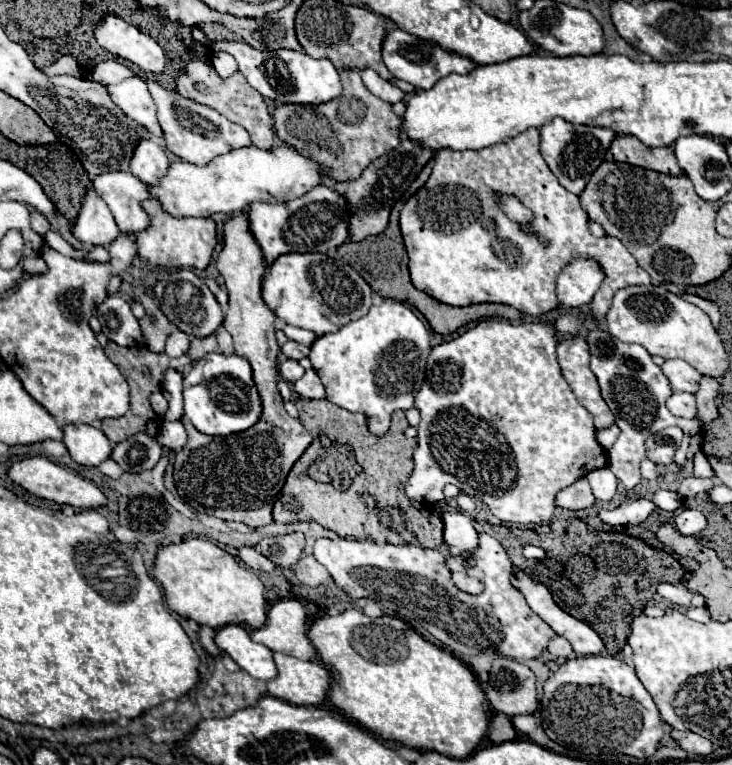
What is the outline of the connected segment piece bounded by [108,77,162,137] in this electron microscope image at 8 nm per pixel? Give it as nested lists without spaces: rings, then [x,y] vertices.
[[[140,77],[126,79],[118,85],[108,85],[112,101],[136,123],[140,123],[150,135],[162,137],[162,129],[156,119],[156,105],[148,93],[146,83]]]

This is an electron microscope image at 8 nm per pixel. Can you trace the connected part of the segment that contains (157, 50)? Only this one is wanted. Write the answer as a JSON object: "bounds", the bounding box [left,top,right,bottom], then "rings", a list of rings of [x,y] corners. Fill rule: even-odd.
{"bounds":[94,15,166,71],"rings":[[[108,15],[94,29],[94,33],[98,45],[110,51],[112,55],[130,59],[140,69],[164,71],[166,66],[164,50],[150,35],[128,25],[124,19],[116,15]]]}

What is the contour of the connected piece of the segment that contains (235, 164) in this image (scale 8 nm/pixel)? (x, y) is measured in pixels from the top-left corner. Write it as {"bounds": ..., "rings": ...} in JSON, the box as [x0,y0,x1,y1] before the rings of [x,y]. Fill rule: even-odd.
{"bounds":[148,145,322,217],"rings":[[[288,145],[272,147],[270,151],[244,147],[220,155],[204,167],[174,161],[156,185],[148,185],[148,193],[158,199],[162,209],[172,217],[210,217],[214,213],[240,213],[254,201],[284,203],[302,197],[322,181],[322,167]]]}

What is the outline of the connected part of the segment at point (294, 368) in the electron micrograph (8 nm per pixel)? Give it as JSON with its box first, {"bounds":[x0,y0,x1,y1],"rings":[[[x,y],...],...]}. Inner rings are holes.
{"bounds":[280,359,304,383],"rings":[[[288,359],[288,361],[284,361],[284,363],[280,365],[280,379],[288,381],[288,383],[298,381],[302,375],[304,375],[304,367],[302,367],[298,361]]]}

